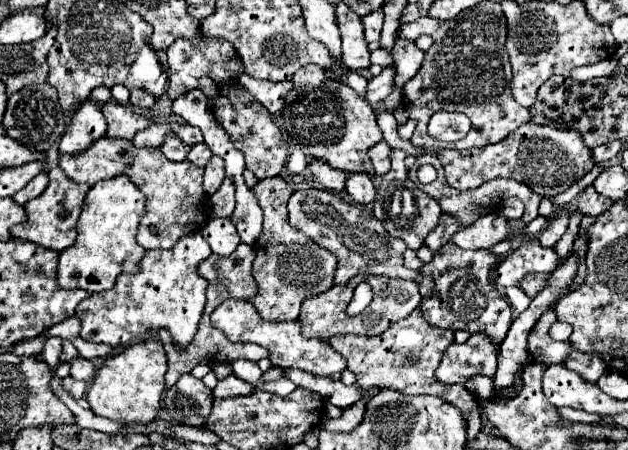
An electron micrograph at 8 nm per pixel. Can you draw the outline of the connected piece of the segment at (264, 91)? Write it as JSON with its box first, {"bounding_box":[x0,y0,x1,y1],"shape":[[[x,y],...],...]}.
{"bounding_box":[239,73,293,115],"shape":[[[247,73],[239,75],[239,83],[251,91],[251,95],[265,105],[265,109],[273,115],[279,115],[279,111],[283,111],[283,103],[285,103],[285,95],[287,91],[293,89],[291,81],[283,81],[283,83],[273,83],[273,81],[259,81],[259,79],[251,79]]]}

